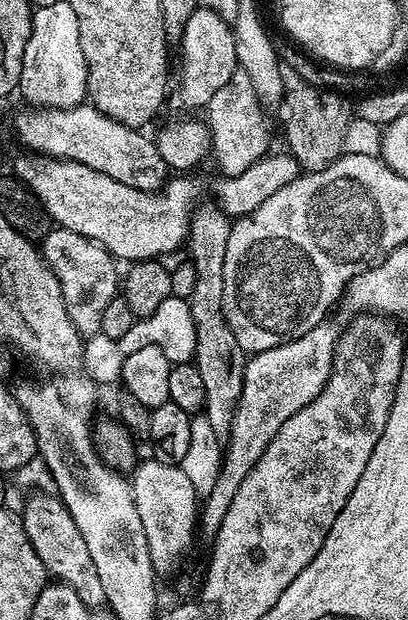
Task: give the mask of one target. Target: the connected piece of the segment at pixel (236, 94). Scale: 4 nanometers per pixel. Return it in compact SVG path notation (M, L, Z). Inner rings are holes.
M236 71L229 83L209 99L205 113L207 127L211 130L211 153L222 176L239 175L268 152L267 144L271 141L267 130L268 110L259 102L257 91L253 91L249 75Z

